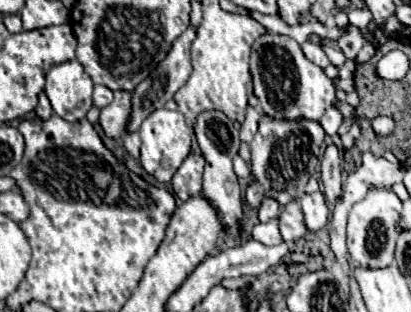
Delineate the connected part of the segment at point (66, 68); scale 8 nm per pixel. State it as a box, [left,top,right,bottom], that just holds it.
[45,60,93,122]

